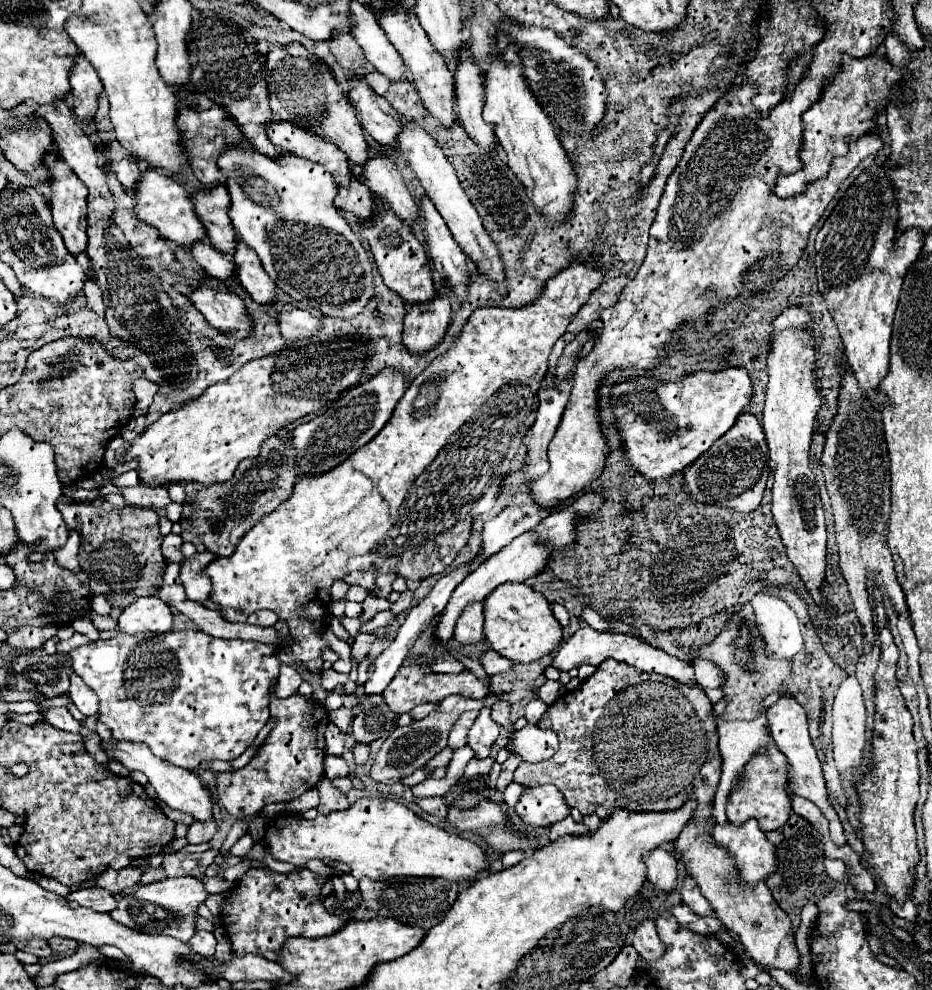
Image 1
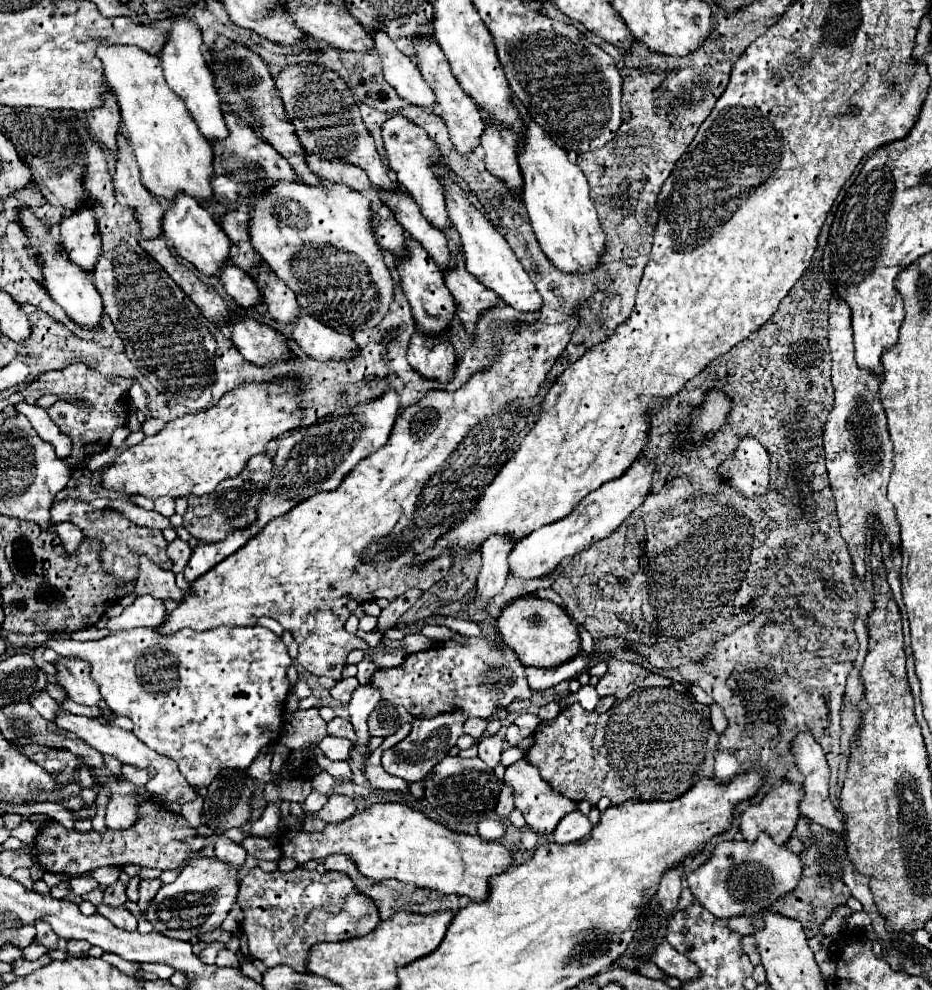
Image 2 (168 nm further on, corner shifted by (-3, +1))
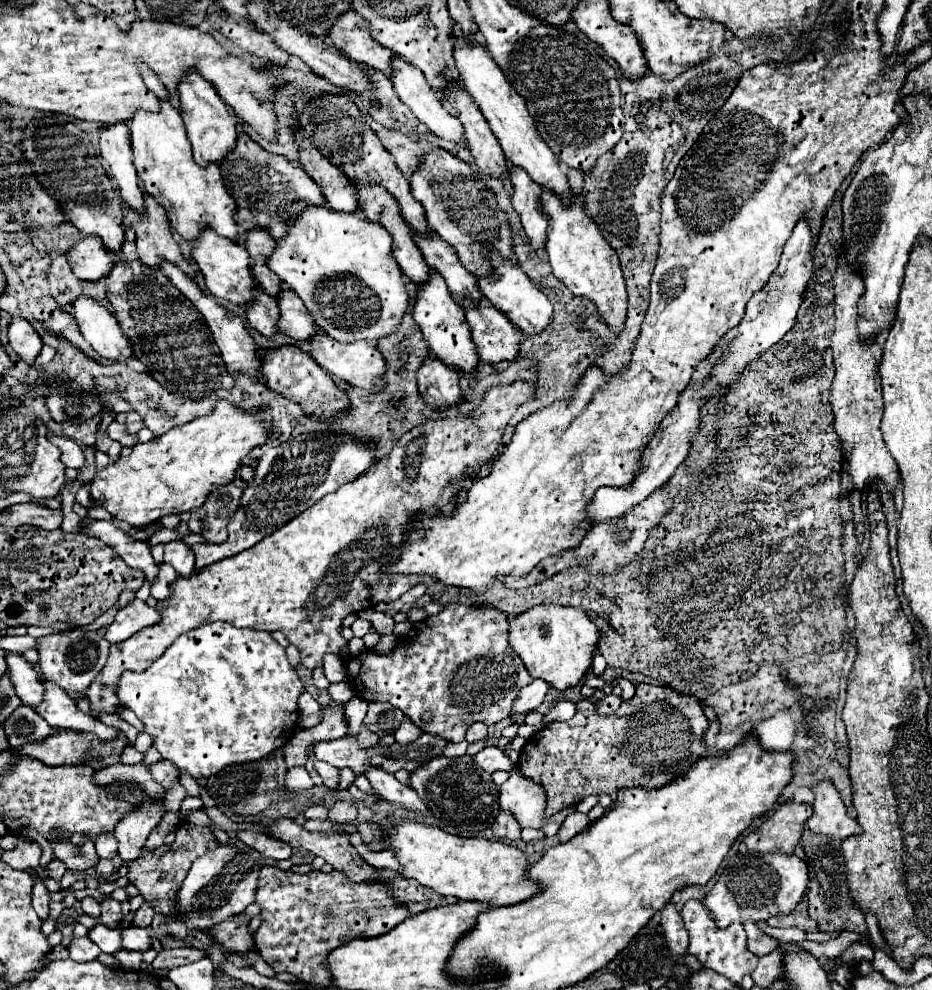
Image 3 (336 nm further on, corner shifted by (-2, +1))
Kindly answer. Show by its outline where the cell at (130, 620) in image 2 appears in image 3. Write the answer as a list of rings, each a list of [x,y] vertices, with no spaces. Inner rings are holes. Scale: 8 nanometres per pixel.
[[[133,599],[123,609],[119,609],[115,621],[107,627],[105,637],[109,639],[109,643],[121,643],[135,635],[137,631],[141,631],[143,627],[159,623],[159,619],[161,617],[153,607],[149,607],[141,599]]]

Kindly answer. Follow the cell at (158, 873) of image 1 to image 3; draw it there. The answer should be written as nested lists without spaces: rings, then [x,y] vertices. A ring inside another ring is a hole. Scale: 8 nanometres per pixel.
[[[143,903],[139,907],[139,911],[133,915],[131,925],[135,925],[135,927],[149,927],[151,921],[153,921],[153,917],[155,917],[155,911],[153,911],[151,903]]]

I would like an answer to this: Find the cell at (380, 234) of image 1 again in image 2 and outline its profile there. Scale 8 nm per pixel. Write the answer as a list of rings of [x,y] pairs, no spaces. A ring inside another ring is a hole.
[[[412,237],[406,239],[406,255],[398,259],[396,271],[400,275],[402,291],[412,307],[416,327],[430,335],[438,335],[438,331],[446,331],[450,327],[450,319],[454,315],[454,299],[452,299],[448,287],[444,285],[444,275],[438,269],[438,265],[434,263],[434,259]]]

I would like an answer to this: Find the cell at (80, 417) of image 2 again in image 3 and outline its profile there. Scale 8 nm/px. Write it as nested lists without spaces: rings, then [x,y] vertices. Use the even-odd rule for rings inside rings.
[[[113,421],[113,423],[109,425],[107,433],[109,433],[109,437],[111,437],[113,441],[121,443],[121,447],[133,447],[133,445],[137,445],[137,441],[139,441],[137,435],[131,435],[131,433],[127,431],[127,425],[121,425],[121,423],[117,423],[117,421]]]

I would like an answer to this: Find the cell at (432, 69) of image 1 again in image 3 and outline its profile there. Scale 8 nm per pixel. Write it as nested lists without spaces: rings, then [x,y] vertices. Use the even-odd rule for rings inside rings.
[[[453,85],[449,87],[449,91],[443,91],[443,95],[443,107],[451,115],[455,115],[465,127],[467,145],[477,167],[495,179],[507,179],[509,163],[501,151],[501,145],[467,91]]]

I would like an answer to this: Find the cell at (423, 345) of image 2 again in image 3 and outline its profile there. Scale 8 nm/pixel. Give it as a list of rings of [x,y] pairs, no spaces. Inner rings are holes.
[[[427,359],[421,365],[421,371],[417,373],[423,401],[437,411],[449,409],[463,401],[459,379],[461,375],[453,367],[447,367],[437,359]]]

